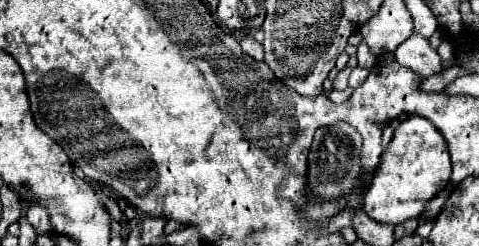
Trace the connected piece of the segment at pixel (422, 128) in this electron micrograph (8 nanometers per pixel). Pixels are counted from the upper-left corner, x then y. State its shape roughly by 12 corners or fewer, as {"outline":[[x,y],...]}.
{"outline":[[408,116],[380,158],[362,210],[378,224],[420,218],[448,186],[450,154]]}

